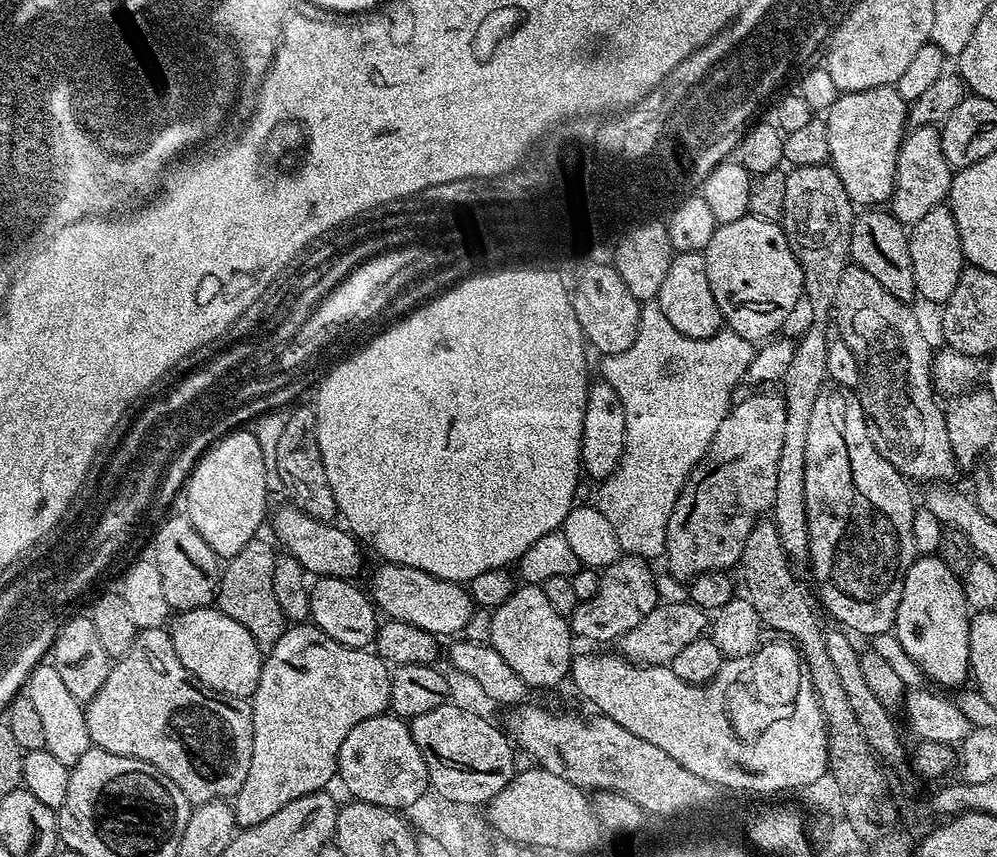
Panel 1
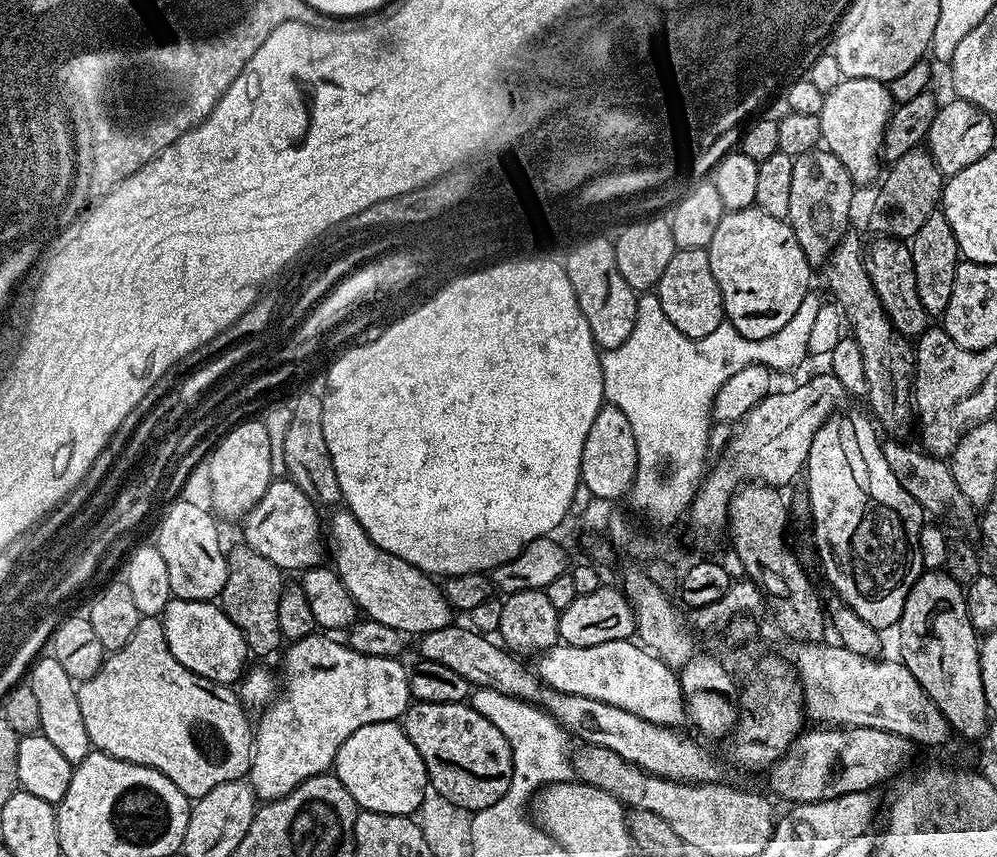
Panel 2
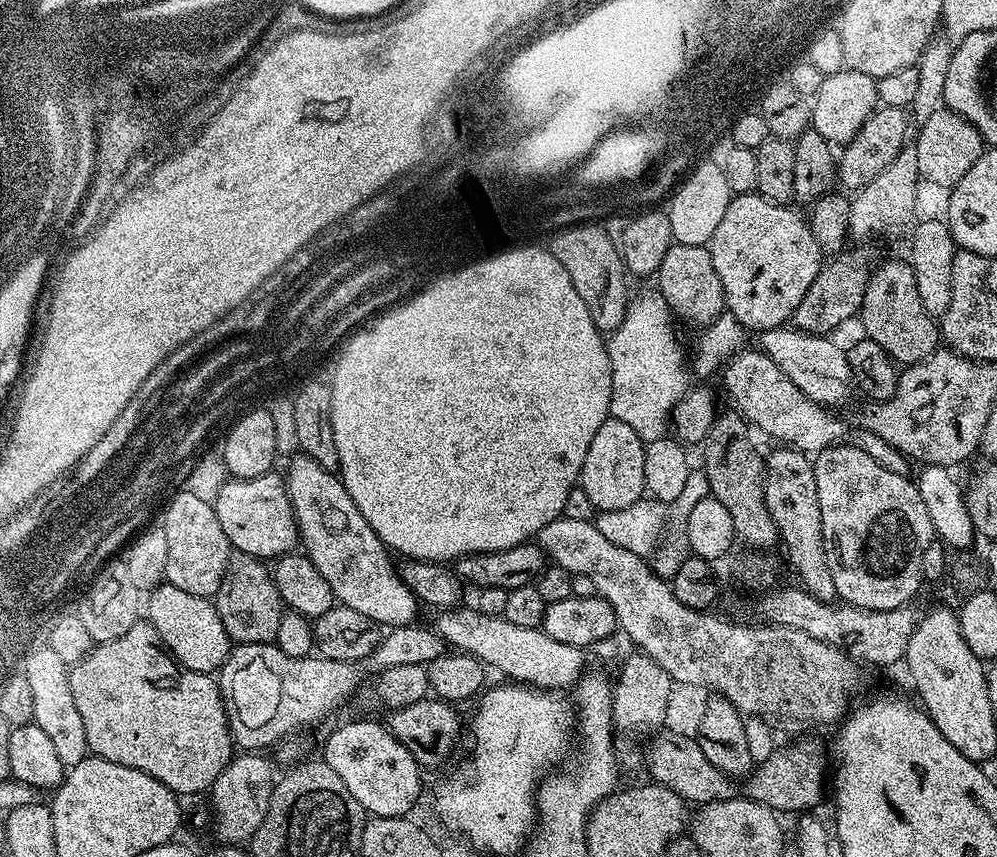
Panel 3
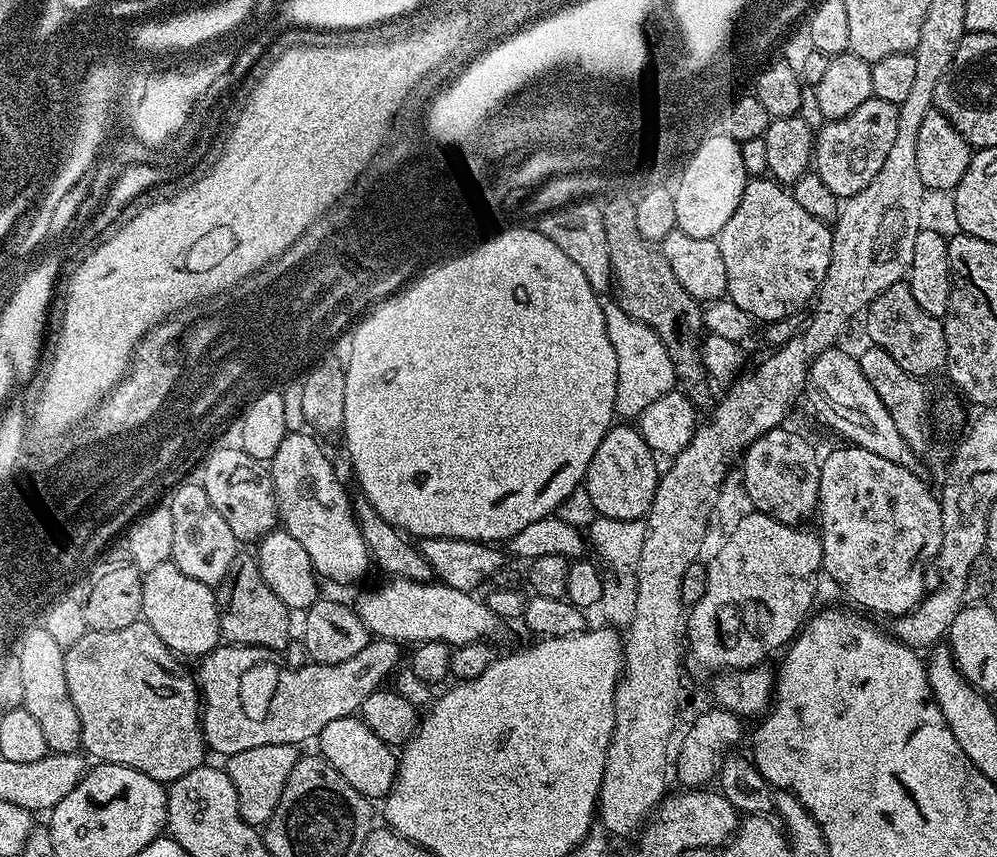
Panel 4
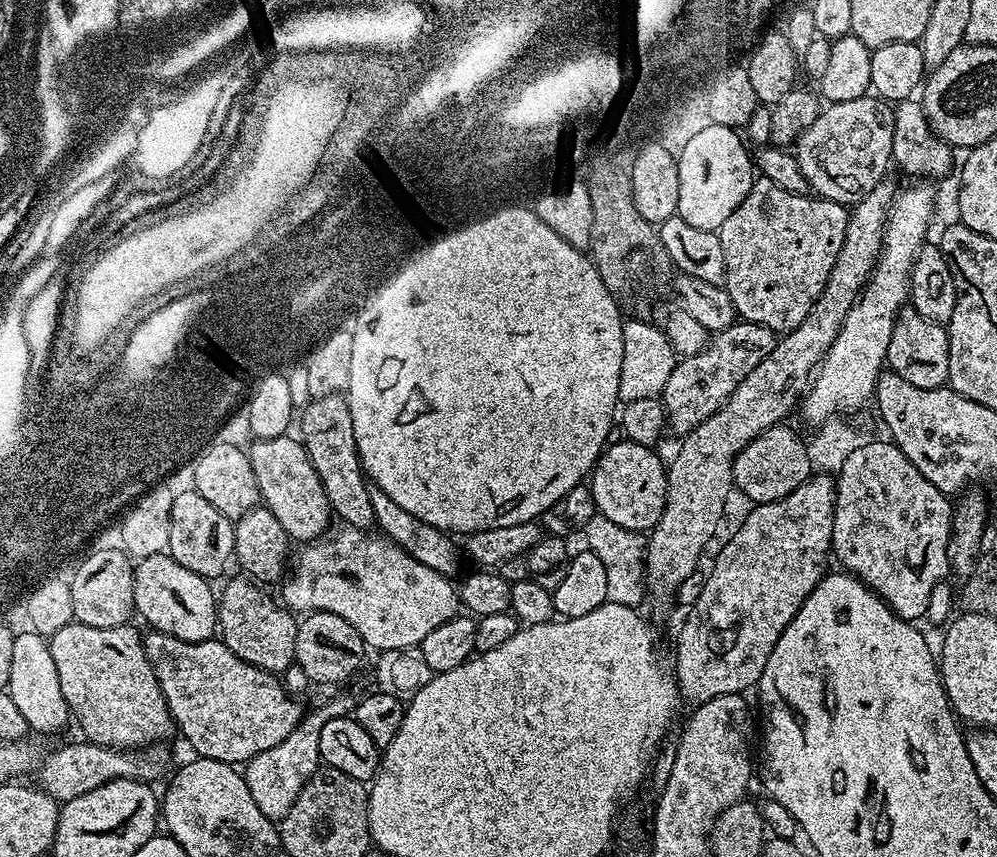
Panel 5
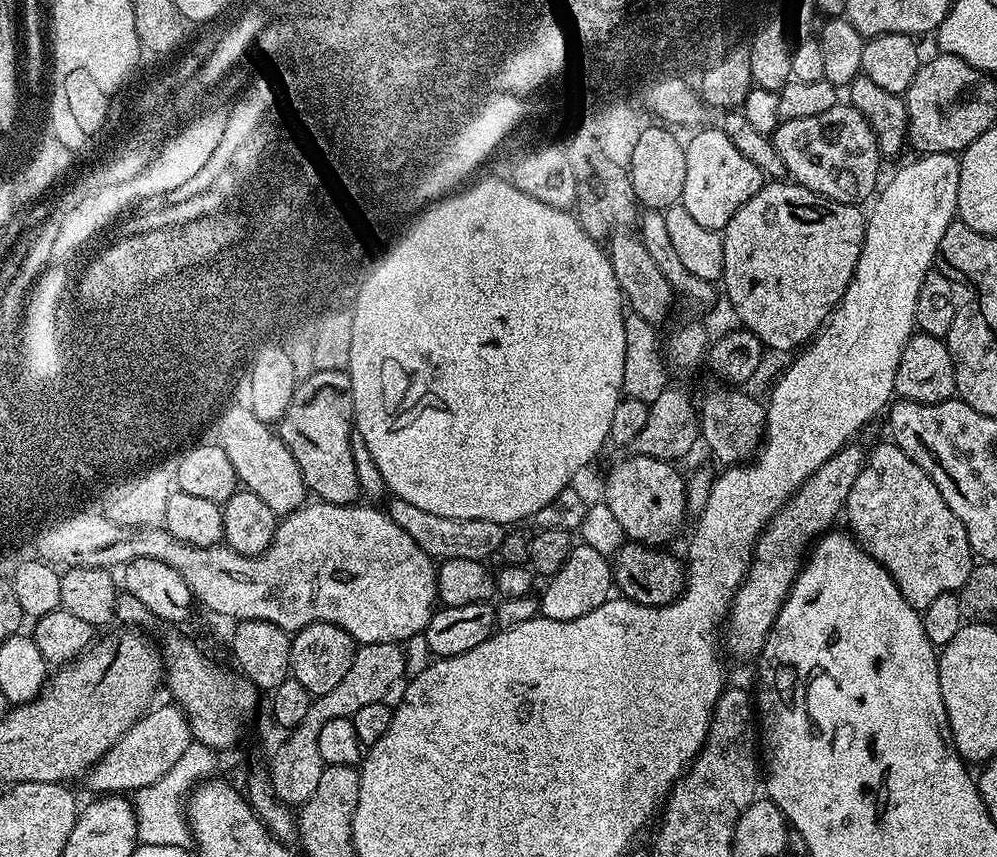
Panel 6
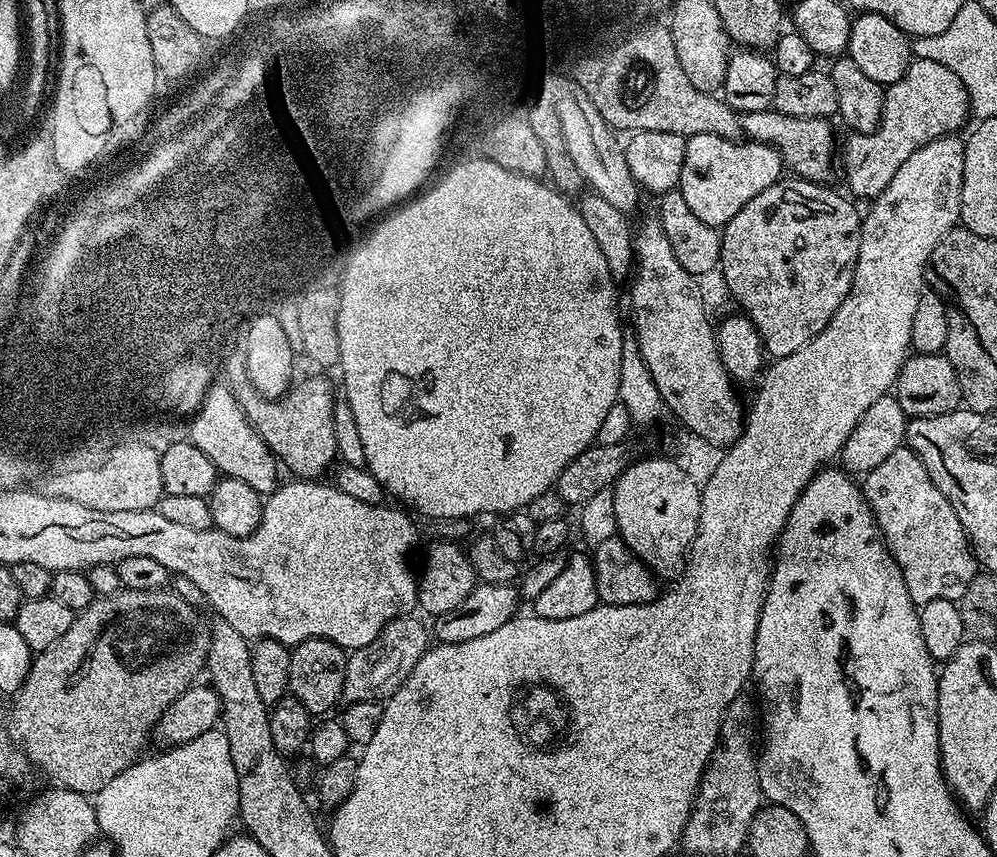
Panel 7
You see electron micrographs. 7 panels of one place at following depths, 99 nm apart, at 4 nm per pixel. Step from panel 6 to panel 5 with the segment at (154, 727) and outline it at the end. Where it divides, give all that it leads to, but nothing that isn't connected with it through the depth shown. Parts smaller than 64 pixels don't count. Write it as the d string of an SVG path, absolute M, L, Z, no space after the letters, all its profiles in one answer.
M87 742L79 743L62 745L61 748L49 754L45 764L43 761L39 765L39 787L57 802L82 798L82 794L90 794L90 790L98 790L98 786L111 780L156 782L164 771L165 773L169 771L168 752L164 746L149 746L143 750L125 750Z

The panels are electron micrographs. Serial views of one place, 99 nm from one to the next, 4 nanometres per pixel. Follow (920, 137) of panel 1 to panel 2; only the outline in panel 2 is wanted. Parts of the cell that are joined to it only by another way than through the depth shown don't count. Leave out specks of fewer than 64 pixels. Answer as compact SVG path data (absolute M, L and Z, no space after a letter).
M923 147L912 148L897 160L891 161L892 168L883 177L879 185L880 193L872 204L872 213L868 216L868 224L880 238L895 238L907 241L918 230L922 230L922 222L937 211L940 195L944 193L943 172L938 170L934 158Z

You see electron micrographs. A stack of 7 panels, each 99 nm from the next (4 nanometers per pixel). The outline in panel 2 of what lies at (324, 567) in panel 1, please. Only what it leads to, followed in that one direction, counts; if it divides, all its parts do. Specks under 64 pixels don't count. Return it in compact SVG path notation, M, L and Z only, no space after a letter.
M276 478L262 494L262 498L243 517L244 540L247 547L252 548L262 558L270 558L274 566L285 573L297 572L303 574L309 568L317 567L320 560L325 559L326 544L322 539L322 516L318 513L317 505L310 497L290 479Z

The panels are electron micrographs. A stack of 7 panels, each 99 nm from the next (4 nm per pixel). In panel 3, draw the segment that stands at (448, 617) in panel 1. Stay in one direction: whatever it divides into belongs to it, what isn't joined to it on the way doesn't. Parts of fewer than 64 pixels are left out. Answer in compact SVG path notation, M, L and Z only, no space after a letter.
M303 454L293 455L287 464L288 497L292 503L292 516L296 519L296 530L303 555L307 556L310 562L314 562L318 574L326 578L333 597L343 607L358 610L358 614L362 614L376 626L401 628L404 624L413 623L417 619L417 598L402 582L397 565L394 562L392 564L388 558L389 549L384 547L378 534L374 534L370 522L362 518L358 506L354 506L354 498L350 498L339 475L335 471L323 468L317 460Z

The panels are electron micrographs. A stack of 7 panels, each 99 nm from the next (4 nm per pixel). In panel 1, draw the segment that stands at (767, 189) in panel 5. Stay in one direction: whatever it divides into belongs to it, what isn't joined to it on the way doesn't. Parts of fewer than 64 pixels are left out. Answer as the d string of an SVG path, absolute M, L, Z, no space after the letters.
M743 216L738 218L738 222L717 226L714 238L710 238L703 253L706 278L710 282L710 291L714 293L714 302L718 302L718 310L724 315L724 324L746 342L764 342L775 337L794 310L794 302L804 294L803 272L791 252L781 225L775 220L763 220L761 216Z

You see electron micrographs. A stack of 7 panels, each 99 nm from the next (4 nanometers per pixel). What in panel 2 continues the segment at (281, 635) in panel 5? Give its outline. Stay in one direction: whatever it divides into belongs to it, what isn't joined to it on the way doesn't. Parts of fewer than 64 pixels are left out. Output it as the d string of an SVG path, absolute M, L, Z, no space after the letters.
M239 547L227 553L226 586L222 586L218 603L230 618L230 622L234 622L238 630L242 630L242 638L246 638L249 653L253 657L268 656L282 644L278 626L278 602L286 580L281 568L274 566L270 558L262 558L262 554L258 554L250 547Z

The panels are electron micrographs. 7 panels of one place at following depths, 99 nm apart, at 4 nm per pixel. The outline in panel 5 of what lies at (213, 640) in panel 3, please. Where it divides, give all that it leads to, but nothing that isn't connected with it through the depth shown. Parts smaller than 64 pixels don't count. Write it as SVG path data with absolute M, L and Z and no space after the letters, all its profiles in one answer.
M167 551L141 559L134 568L135 615L148 623L149 629L182 638L182 642L213 639L218 632L218 596L205 577L186 570Z

